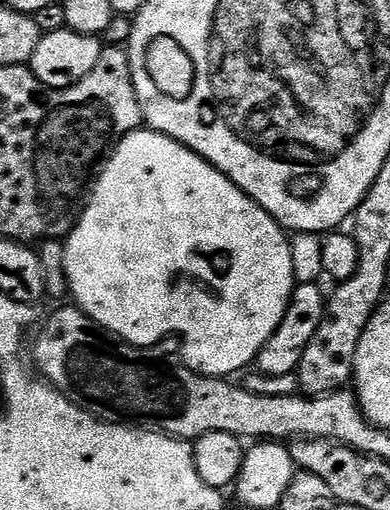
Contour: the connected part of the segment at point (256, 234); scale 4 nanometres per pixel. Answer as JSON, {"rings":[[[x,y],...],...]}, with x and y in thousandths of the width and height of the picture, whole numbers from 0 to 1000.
{"rings":[[[356,255],[328,263],[292,288],[279,318],[267,324],[262,339],[241,359],[241,375],[221,394],[221,410],[200,429],[200,441],[167,465],[164,484],[174,573],[185,588],[190,580],[187,594],[208,612],[226,616],[226,624],[244,627],[259,643],[277,645],[292,659],[326,667],[354,682],[390,682],[413,676],[423,659],[459,659],[467,665],[467,712],[515,737],[590,741],[597,739],[597,729],[610,729],[638,714],[644,720],[659,708],[677,671],[687,671],[708,639],[718,639],[759,563],[744,473],[723,441],[710,439],[646,384],[618,376],[577,341],[546,329],[518,306],[505,306],[490,290],[474,290],[469,282],[454,282],[436,267],[392,255]]]}

